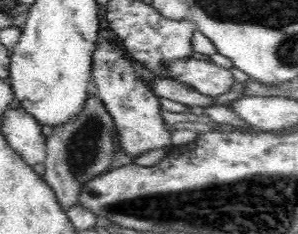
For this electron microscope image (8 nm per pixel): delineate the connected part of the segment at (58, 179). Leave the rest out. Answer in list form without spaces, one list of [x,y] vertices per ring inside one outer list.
[[[91,94],[88,95],[84,109],[80,113],[81,115],[71,123],[54,128],[52,135],[46,141],[47,156],[43,161],[45,165],[43,181],[54,190],[59,204],[64,209],[77,204],[80,190],[90,179],[110,171],[108,167],[112,156],[116,153],[113,150],[112,139],[116,127],[102,100]]]

